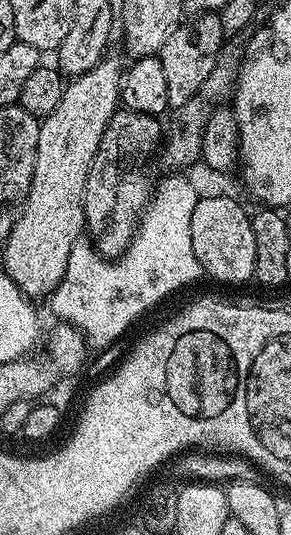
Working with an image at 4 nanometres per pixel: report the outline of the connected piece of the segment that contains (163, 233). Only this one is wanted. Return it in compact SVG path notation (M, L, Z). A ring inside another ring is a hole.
M172 172L166 175L168 177L160 179L155 185L151 201L148 202L147 208L144 209L140 216L140 223L137 226L136 234L132 238L132 242L124 250L124 253L114 259L107 259L91 243L91 239L82 236L74 242L73 248L70 250L70 258L67 260L66 276L59 282L55 288L55 292L49 295L48 304L51 304L53 312L60 318L63 323L75 326L85 337L85 341L92 347L104 348L116 341L138 318L142 317L148 310L152 309L156 304L160 303L164 298L168 297L172 292L196 281L199 277L203 277L203 270L198 263L198 258L194 253L194 244L191 243L190 223L194 208L197 207L197 200L200 192L197 191L193 184L180 172Z

